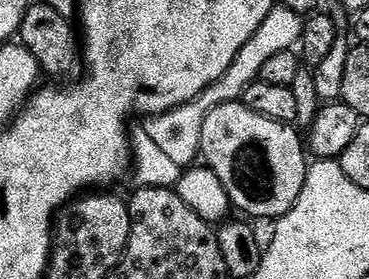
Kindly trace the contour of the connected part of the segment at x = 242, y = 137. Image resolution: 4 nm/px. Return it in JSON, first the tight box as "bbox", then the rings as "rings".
{"bbox":[200,100,310,220],"rings":[[[240,100],[223,103],[209,112],[202,126],[200,153],[208,169],[213,170],[218,180],[222,180],[222,188],[226,188],[229,203],[235,209],[237,206],[242,213],[249,214],[244,215],[249,219],[279,220],[283,214],[290,212],[302,192],[302,184],[306,184],[310,165],[305,139],[295,125],[270,120],[270,116],[262,116],[258,112],[250,112],[250,108],[246,108]]]}

